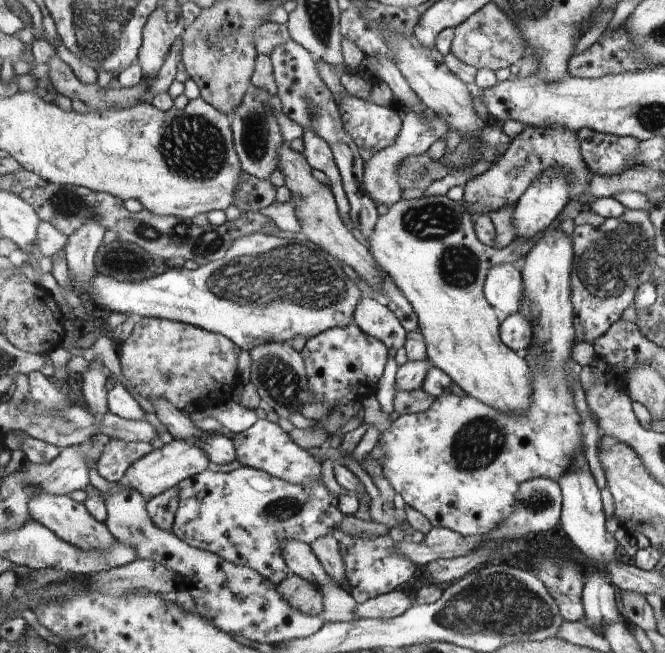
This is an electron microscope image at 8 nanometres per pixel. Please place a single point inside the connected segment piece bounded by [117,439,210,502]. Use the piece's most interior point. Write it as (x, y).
(164, 468)

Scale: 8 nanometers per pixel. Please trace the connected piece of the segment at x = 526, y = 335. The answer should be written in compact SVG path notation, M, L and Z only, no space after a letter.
M514 313L502 322L500 335L509 348L525 354L532 344L533 324L525 315Z

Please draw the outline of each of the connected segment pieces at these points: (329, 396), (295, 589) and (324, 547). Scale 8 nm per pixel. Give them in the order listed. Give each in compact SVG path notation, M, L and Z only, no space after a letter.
M355 322L346 327L327 329L319 333L319 336L309 338L301 354L306 362L309 394L312 400L327 402L331 407L327 413L328 416L334 406L345 404L349 400L361 401L374 395L377 392L377 384L383 376L383 370L387 366L387 360L389 360L389 350L387 348L388 346L382 340L363 332L363 329L359 328L359 325Z
M289 572L278 586L278 591L302 613L317 616L324 612L325 604L321 589L302 576Z
M338 534L320 536L309 544L332 579L340 584L347 581L346 566L344 556L340 551Z

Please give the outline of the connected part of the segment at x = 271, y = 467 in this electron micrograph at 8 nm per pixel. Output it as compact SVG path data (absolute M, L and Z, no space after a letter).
M259 419L249 430L234 433L232 440L237 450L235 459L242 466L264 470L296 485L319 481L323 474L323 463L315 461L312 454L297 446L285 431L268 419Z

